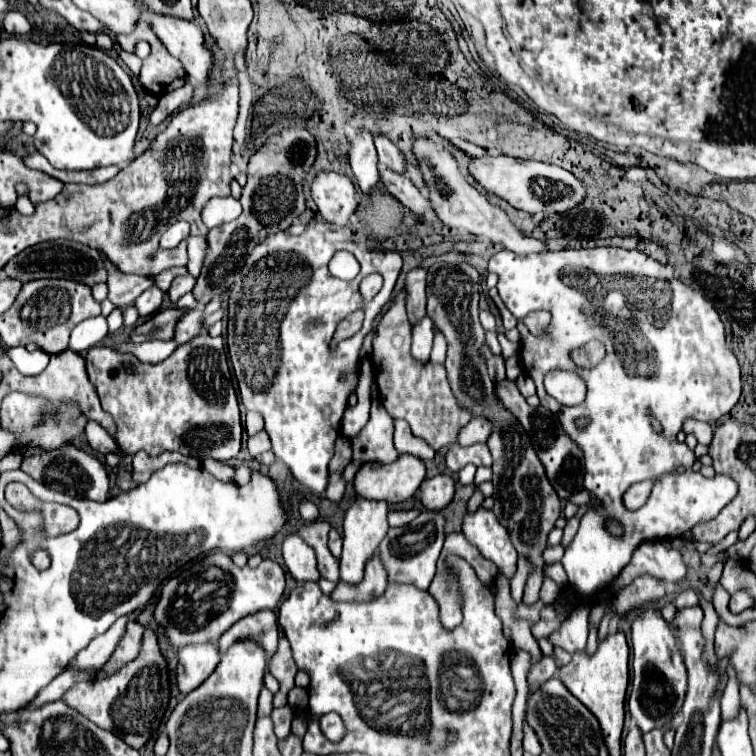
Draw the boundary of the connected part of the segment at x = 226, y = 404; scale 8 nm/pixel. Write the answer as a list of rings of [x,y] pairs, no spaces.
[[[195,337],[189,343],[179,345],[165,361],[155,365],[139,361],[133,353],[119,353],[111,347],[91,347],[87,353],[87,373],[89,381],[99,393],[103,411],[115,419],[115,437],[123,453],[135,455],[141,449],[145,449],[149,455],[177,451],[199,461],[209,457],[217,461],[229,461],[237,457],[241,449],[239,401],[233,389],[223,337]]]

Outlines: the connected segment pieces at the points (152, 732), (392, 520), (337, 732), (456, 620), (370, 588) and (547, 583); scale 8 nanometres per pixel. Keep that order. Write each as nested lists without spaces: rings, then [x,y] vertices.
[[[147,629],[143,635],[143,647],[135,661],[127,663],[119,673],[105,681],[87,681],[73,685],[65,695],[63,701],[79,711],[83,717],[121,737],[127,745],[141,749],[151,737],[157,735],[161,727],[161,719],[169,707],[171,699],[171,679],[169,667],[161,653],[157,633]]]
[[[411,509],[411,511],[389,511],[389,525],[391,527],[409,525],[417,515],[419,515],[419,509]]]
[[[327,713],[319,719],[321,723],[321,731],[329,741],[341,741],[341,737],[345,737],[347,729],[343,725],[343,719],[337,713]]]
[[[431,583],[429,593],[439,605],[439,617],[445,629],[455,629],[461,623],[461,599],[457,597],[457,587],[453,583]]]
[[[379,553],[367,563],[365,567],[365,577],[359,585],[347,585],[339,583],[333,591],[335,599],[345,599],[345,601],[369,601],[373,597],[379,597],[383,589],[387,587],[387,571],[383,569],[383,563],[379,563]]]
[[[545,579],[543,587],[541,587],[541,601],[549,605],[549,603],[553,603],[557,599],[557,595],[559,595],[559,587],[555,585],[555,581]]]

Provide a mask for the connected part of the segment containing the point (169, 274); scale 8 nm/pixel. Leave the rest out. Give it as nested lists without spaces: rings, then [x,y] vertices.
[[[173,267],[173,269],[167,269],[167,271],[159,273],[157,277],[153,277],[153,285],[159,287],[159,289],[163,289],[163,293],[167,293],[171,281],[173,281],[177,275],[183,275],[183,273],[187,273],[185,267]]]

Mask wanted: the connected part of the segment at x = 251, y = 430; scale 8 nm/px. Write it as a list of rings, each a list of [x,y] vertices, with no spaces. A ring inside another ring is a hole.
[[[247,411],[247,415],[245,415],[245,429],[247,429],[249,435],[259,433],[263,429],[263,417],[261,417],[261,413]]]

